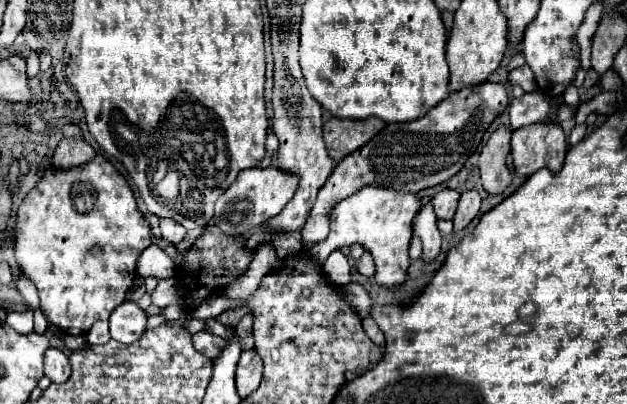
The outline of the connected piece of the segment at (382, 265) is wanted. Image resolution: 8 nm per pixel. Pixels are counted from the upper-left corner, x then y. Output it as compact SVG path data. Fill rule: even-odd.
M375 183L365 185L361 191L335 205L335 209L331 211L329 237L321 243L315 243L315 246L303 245L301 253L323 265L333 249L359 243L365 251L373 255L377 285L387 289L399 287L407 279L409 239L413 235L413 219L419 209L421 209L421 197L415 193L397 193L393 189Z

